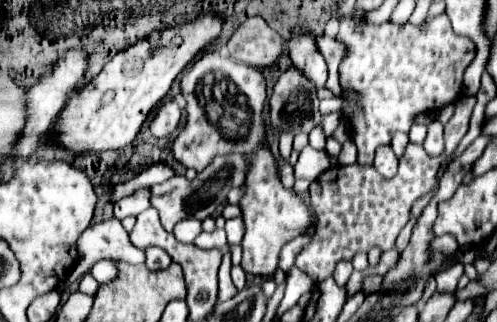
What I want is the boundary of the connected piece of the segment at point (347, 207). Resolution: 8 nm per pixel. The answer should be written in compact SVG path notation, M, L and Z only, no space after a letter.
M462 98L456 104L456 112L450 122L444 126L444 142L446 150L442 156L432 158L424 152L420 144L408 142L404 154L398 162L398 172L394 178L384 180L372 166L332 166L324 174L320 174L310 186L310 208L316 216L312 242L298 254L296 266L304 270L316 284L330 278L336 262L350 260L356 252L368 252L372 246L382 250L390 250L396 244L400 230L406 226L410 218L412 204L434 188L436 172L440 162L450 156L462 136L468 132L468 122L472 116L472 108L476 98Z

